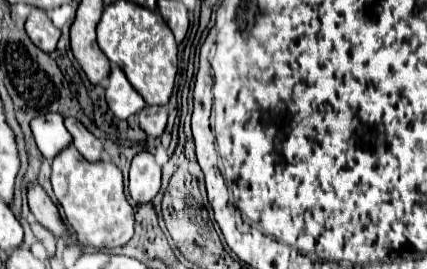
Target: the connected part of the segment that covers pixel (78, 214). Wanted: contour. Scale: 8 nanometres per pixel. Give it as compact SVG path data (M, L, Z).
M68 145L52 161L52 187L60 201L68 225L80 241L96 249L114 249L126 245L134 235L134 211L126 201L122 171L112 161L84 161L80 153Z

